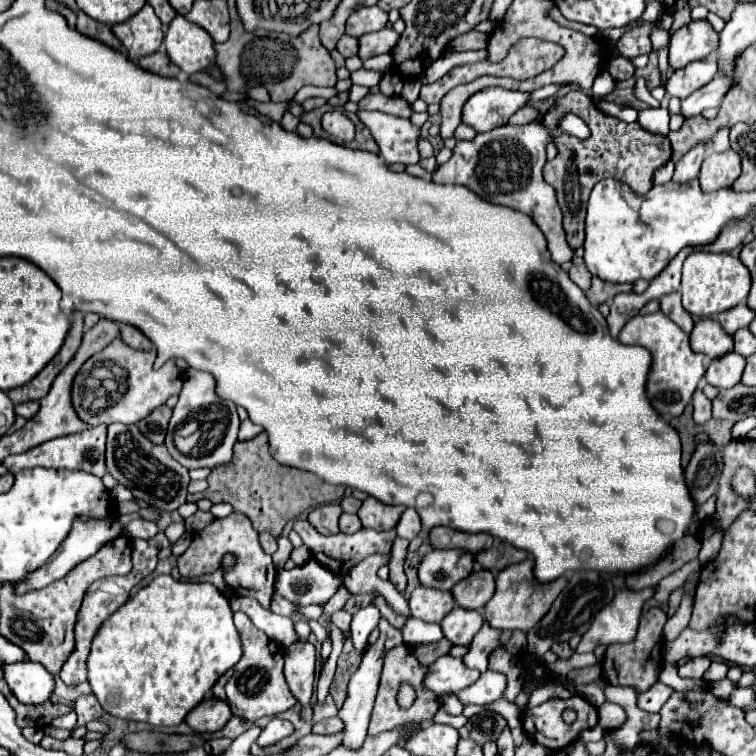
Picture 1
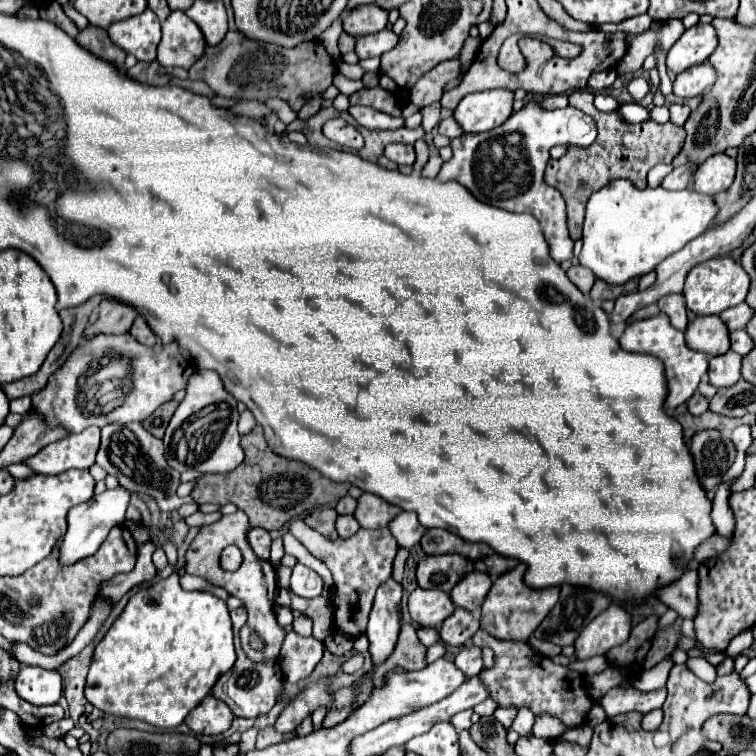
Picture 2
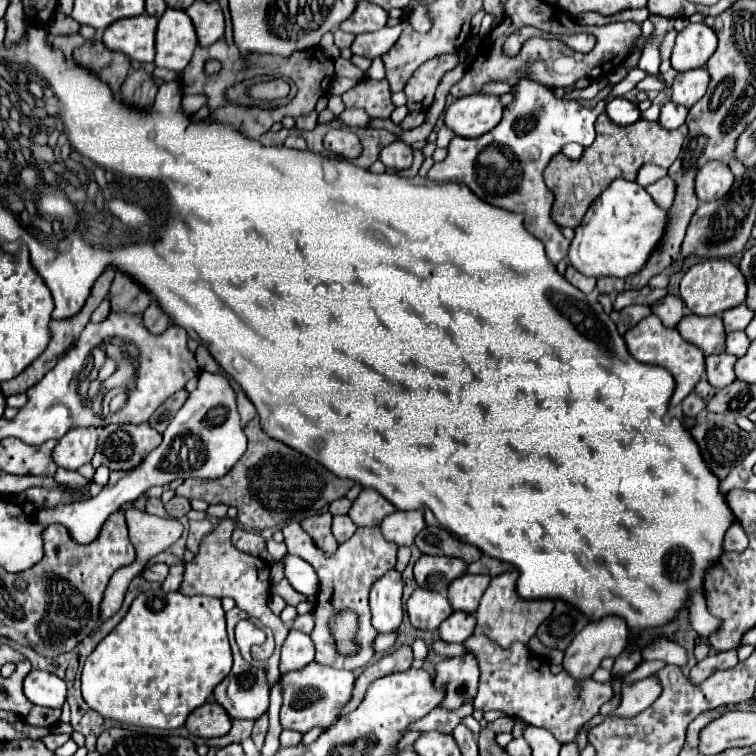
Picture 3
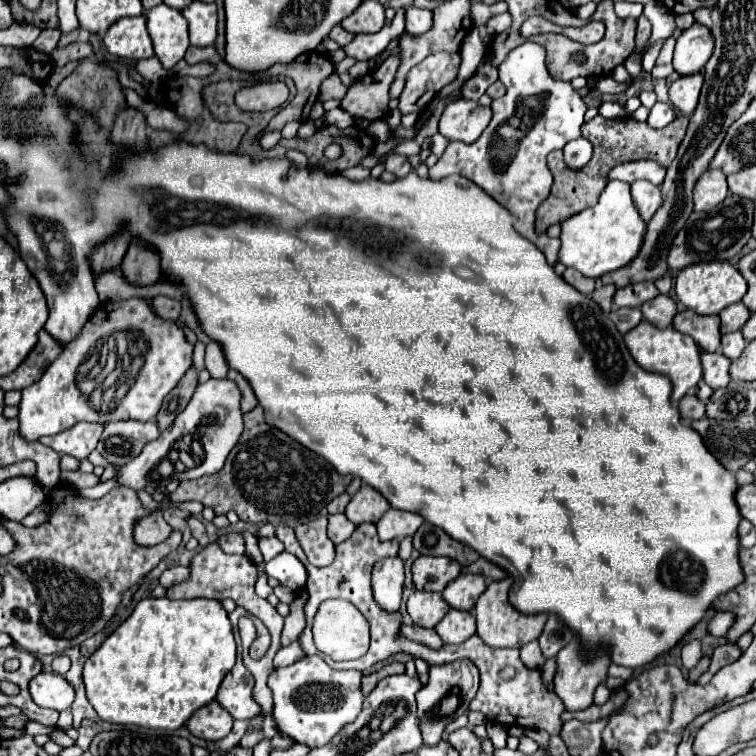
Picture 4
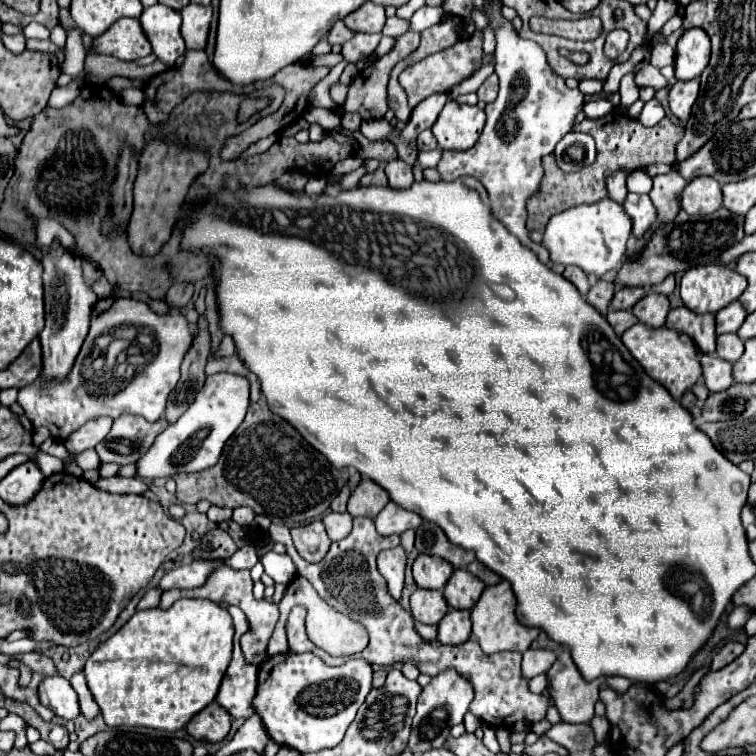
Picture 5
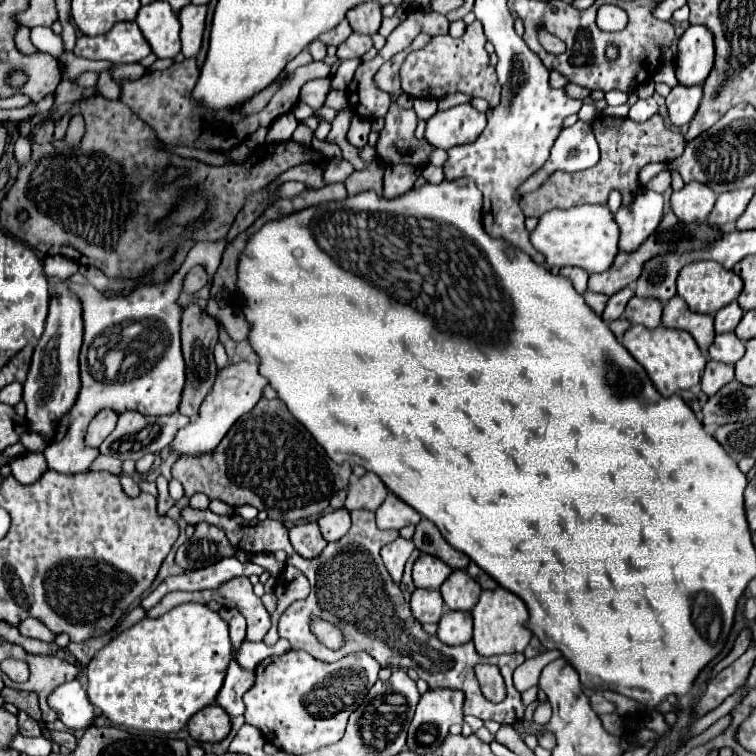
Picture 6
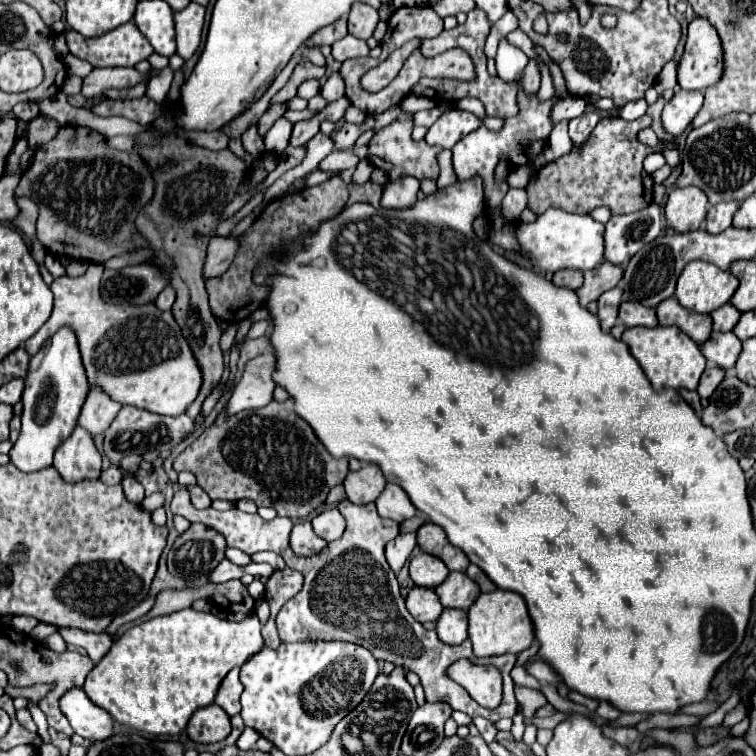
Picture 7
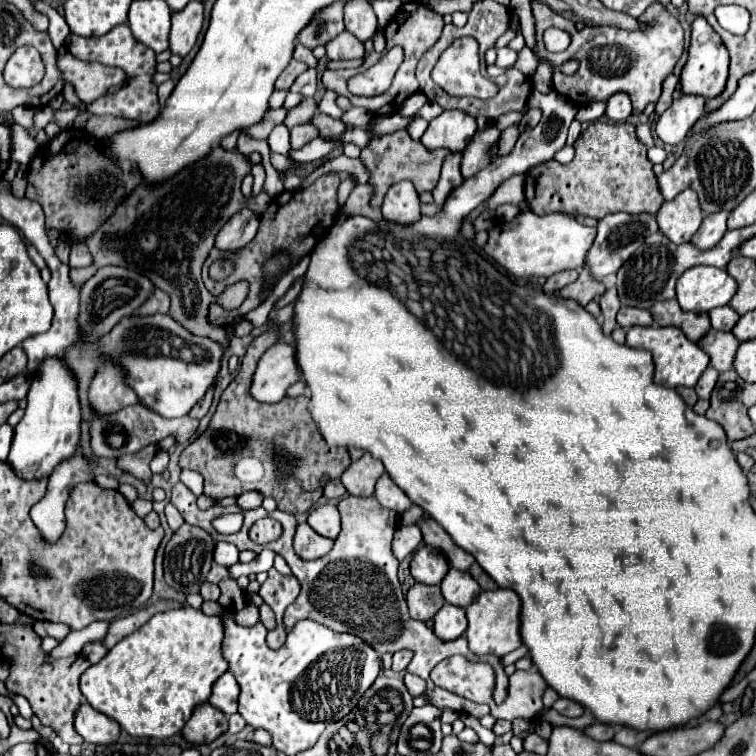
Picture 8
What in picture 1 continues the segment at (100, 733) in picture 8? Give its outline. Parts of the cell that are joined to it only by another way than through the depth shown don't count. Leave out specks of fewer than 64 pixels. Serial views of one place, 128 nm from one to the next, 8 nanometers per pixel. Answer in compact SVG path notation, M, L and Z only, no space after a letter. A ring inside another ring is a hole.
M32 660L6 664L4 676L14 696L24 704L48 702L54 692L54 676L42 664Z

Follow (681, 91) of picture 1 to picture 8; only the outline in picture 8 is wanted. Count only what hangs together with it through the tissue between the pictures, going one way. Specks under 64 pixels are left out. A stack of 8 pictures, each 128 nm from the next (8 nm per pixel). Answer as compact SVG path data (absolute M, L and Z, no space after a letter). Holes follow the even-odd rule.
M690 94L674 100L672 106L656 122L658 138L670 146L680 144L688 136L694 122L704 114L704 104L706 100L702 96Z

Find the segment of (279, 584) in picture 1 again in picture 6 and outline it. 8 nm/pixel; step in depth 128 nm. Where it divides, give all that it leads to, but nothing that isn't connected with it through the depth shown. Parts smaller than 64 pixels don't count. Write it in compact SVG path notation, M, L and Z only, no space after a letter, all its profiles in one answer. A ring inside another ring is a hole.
M254 554L254 556L252 556L252 562L264 566L274 578L280 576L280 572L282 572L282 568L284 568L284 564L278 564L272 554Z

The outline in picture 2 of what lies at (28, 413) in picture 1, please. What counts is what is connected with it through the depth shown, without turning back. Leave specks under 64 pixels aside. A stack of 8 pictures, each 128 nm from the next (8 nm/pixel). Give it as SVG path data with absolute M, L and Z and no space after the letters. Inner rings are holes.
M24 396L24 398L16 398L10 402L10 412L16 412L16 414L28 414L32 408L32 402L30 402L30 396Z

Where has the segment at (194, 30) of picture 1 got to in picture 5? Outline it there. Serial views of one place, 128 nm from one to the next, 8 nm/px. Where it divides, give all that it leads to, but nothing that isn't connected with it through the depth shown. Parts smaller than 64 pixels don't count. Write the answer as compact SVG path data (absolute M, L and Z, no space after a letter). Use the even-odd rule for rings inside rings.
M154 4L144 8L140 24L144 28L146 38L152 44L154 54L168 66L174 66L176 58L186 52L180 34L180 24L182 24L180 14L164 4Z

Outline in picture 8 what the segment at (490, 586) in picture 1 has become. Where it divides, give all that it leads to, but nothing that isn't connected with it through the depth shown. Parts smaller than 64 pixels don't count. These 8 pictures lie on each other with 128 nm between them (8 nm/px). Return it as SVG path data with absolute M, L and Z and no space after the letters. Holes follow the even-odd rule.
M456 568L448 570L448 574L440 582L440 590L448 604L454 604L460 608L466 608L468 604L472 604L472 600L476 600L476 596L480 594L480 586L470 576L470 572L462 572Z

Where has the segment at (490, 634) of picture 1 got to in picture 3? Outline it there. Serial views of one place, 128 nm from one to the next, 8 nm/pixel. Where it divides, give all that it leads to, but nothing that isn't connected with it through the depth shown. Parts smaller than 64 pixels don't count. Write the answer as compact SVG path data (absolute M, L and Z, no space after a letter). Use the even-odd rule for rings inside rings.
M472 654L444 658L436 664L434 686L444 690L444 700L440 708L456 710L466 702L472 702L478 690L478 662Z

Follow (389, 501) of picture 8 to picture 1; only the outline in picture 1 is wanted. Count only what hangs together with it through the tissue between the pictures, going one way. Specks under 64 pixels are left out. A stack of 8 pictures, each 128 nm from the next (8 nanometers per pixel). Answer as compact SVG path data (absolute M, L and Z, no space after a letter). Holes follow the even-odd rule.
M406 508L406 512L402 514L398 526L396 526L396 532L400 538L406 538L406 540L414 540L416 534L420 532L420 516L414 508Z

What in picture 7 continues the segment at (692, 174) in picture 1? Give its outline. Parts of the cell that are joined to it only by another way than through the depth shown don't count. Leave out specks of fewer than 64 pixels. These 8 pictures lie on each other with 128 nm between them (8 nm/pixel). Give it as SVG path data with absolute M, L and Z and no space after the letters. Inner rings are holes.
M656 202L634 214L612 216L604 232L604 260L616 266L628 264L628 260L644 244L652 242L662 228L662 208Z

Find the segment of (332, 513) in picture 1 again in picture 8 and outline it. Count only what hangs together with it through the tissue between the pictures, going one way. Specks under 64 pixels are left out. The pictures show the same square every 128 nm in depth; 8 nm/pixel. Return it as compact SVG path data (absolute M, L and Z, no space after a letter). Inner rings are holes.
M306 522L298 524L296 536L294 536L294 552L302 560L322 558L322 556L326 556L332 550L332 546L334 546L334 540L316 534Z

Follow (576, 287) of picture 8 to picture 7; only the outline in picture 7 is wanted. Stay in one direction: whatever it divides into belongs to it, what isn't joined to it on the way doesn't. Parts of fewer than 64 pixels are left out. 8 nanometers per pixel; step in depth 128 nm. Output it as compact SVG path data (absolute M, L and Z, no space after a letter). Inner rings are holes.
M602 262L594 270L586 270L584 272L584 284L576 290L580 304L586 308L590 302L598 300L602 292L614 288L620 282L622 272L624 272L622 266L614 266L614 264L608 264L608 262Z

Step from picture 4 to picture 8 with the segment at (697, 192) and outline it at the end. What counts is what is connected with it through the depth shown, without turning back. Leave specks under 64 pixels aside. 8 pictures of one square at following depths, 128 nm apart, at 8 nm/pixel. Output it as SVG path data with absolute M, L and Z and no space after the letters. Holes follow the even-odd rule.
M684 190L674 200L664 202L656 214L660 232L674 244L688 242L700 228L702 218L704 214L700 212L698 198L692 190Z

